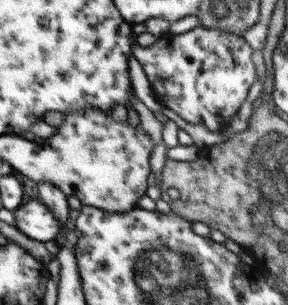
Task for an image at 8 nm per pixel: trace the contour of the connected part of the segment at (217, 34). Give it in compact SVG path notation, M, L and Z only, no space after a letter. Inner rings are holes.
M197 27L185 34L168 34L149 48L142 48L135 41L131 51L143 67L151 90L165 107L183 120L203 124L213 131L219 131L236 116L257 80L251 46L240 35L219 29Z

